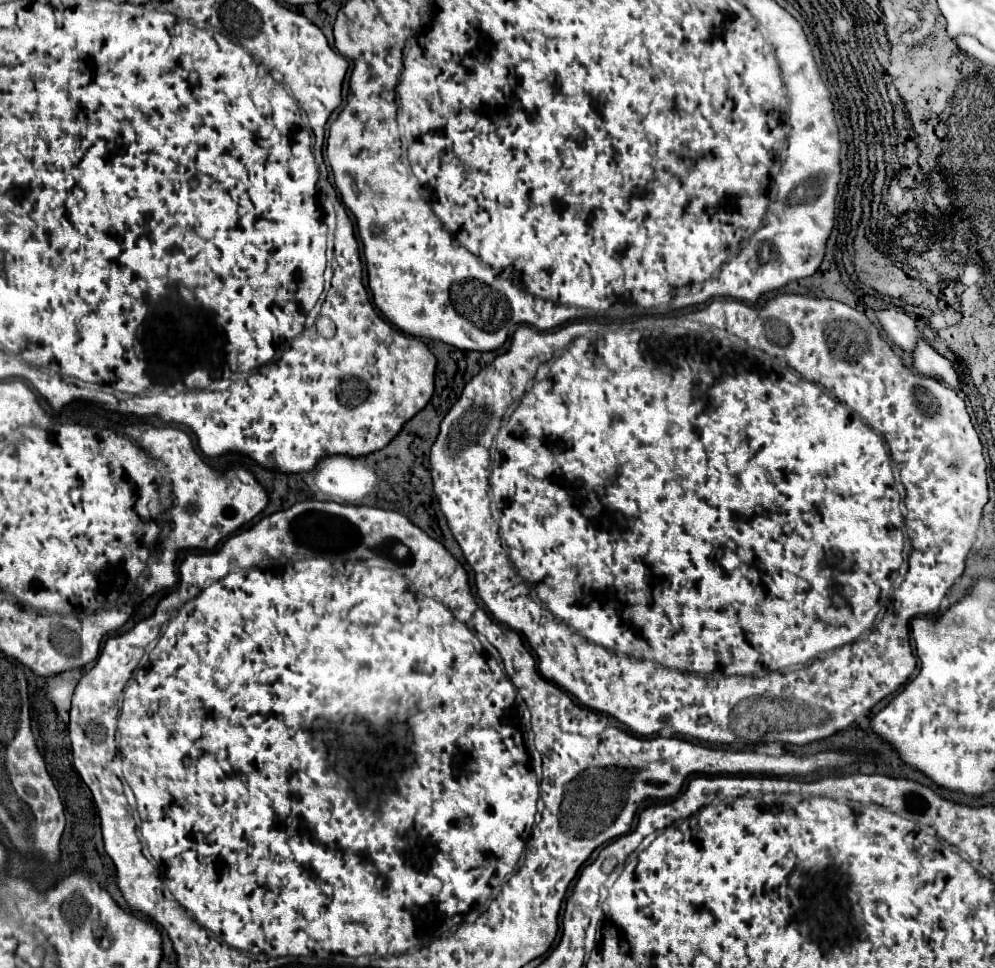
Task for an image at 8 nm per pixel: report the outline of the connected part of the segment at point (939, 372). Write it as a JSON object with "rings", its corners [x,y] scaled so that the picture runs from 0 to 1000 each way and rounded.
{"rings":[[[925,351],[921,355],[921,362],[915,364],[915,368],[917,368],[917,378],[925,386],[937,388],[955,401],[963,401],[963,386],[959,382],[959,376],[955,372],[947,370],[935,355]]]}

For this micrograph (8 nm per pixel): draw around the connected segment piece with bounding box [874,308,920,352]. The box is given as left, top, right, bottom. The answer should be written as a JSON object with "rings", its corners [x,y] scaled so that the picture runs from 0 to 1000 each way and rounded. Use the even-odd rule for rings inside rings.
{"rings":[[[892,318],[892,320],[878,320],[888,345],[892,351],[896,351],[903,360],[915,364],[919,360],[919,353],[925,349],[919,331],[901,318]]]}

